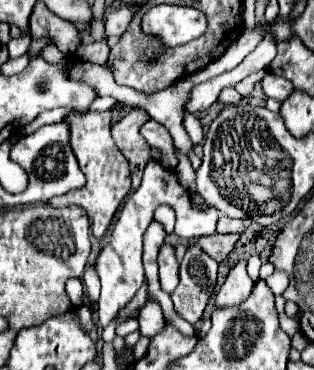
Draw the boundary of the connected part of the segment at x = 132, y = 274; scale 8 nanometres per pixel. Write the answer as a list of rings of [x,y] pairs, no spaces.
[[[151,160],[145,166],[143,172],[143,182],[141,186],[131,192],[127,196],[127,202],[119,214],[119,220],[115,224],[115,230],[111,234],[111,240],[107,246],[103,246],[103,250],[99,252],[97,260],[95,260],[95,272],[101,280],[101,298],[97,302],[97,320],[99,326],[105,328],[115,316],[117,312],[129,302],[129,292],[137,292],[139,286],[143,284],[145,272],[143,272],[143,262],[141,262],[141,250],[143,250],[143,234],[147,230],[147,226],[153,220],[153,212],[159,204],[171,204],[175,208],[177,214],[177,224],[175,224],[175,234],[183,236],[183,238],[199,238],[199,236],[207,236],[215,232],[217,226],[217,218],[219,212],[217,208],[209,208],[205,212],[195,210],[191,204],[191,198],[185,194],[185,190],[179,186],[175,172],[171,170],[163,170],[161,164],[157,160]]]

